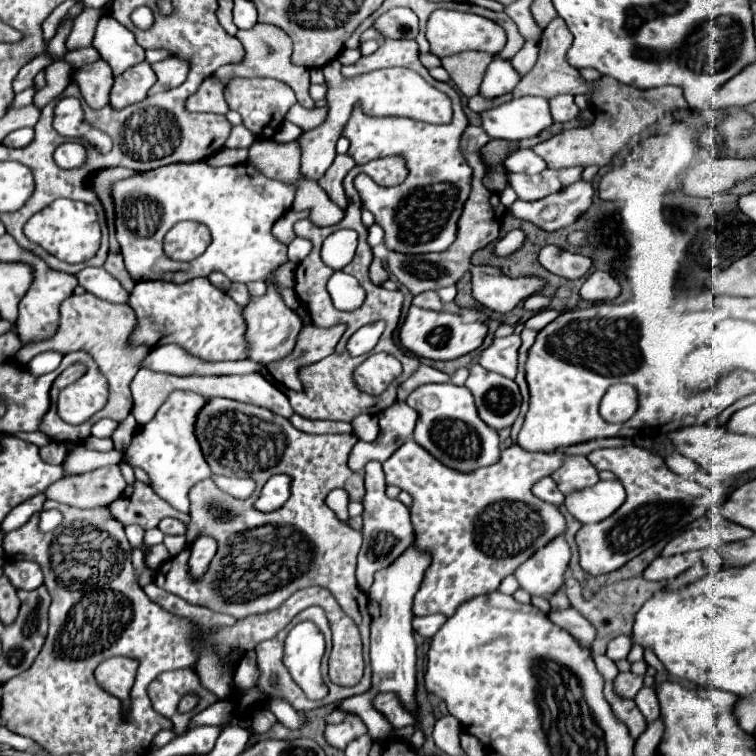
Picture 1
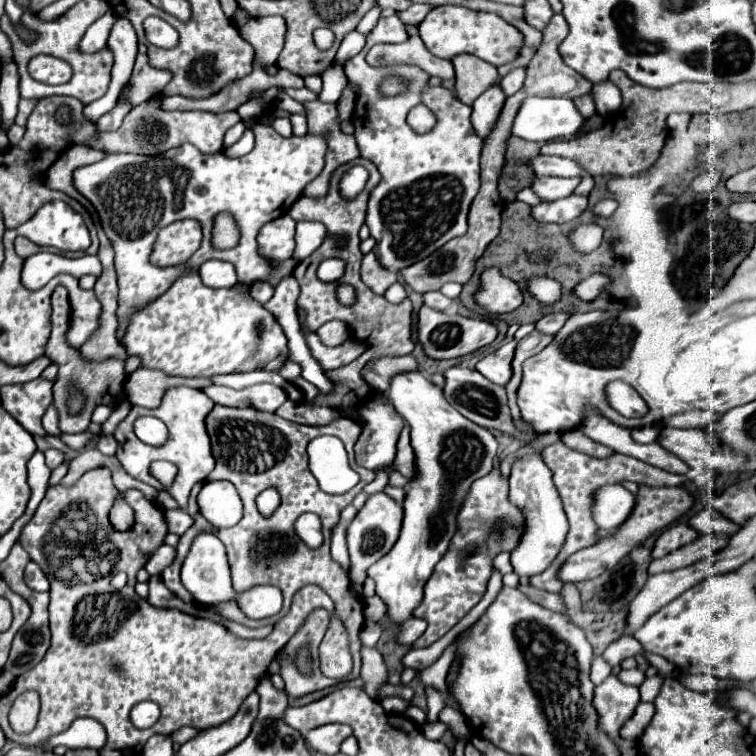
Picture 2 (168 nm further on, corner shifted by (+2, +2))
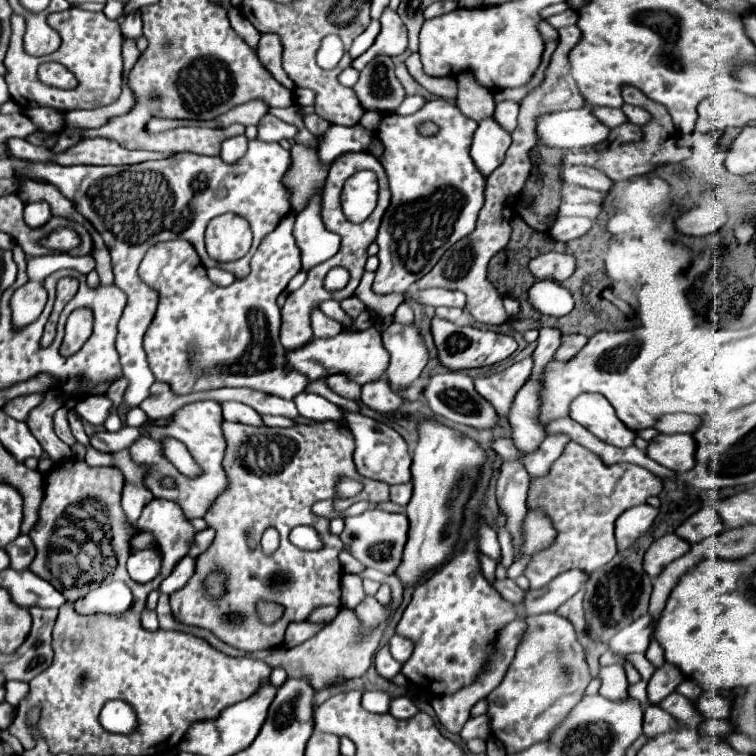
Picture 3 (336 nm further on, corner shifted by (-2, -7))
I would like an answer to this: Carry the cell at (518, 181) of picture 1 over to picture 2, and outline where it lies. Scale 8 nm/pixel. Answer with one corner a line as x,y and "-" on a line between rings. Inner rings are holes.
535,177
531,189
545,201
555,201
555,199
563,199
567,195
571,195
575,191
575,187
579,185
579,177

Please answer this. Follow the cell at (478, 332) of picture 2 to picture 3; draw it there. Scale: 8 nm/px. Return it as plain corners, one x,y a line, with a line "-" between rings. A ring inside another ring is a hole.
437,316
431,320
431,334
433,334
435,346
439,352
439,362
443,366
447,366
449,370
489,366
489,364
505,360
517,348
517,342
507,334
499,334
493,330
479,330
473,326
457,326
457,324
443,320
443,318
437,318

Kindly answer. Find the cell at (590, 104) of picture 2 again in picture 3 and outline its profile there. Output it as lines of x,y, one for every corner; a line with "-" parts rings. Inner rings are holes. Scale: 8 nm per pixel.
595,106
593,108
593,116
597,116
597,120
601,124
605,124
607,128
615,128
615,126
627,122
627,118
625,118
625,114
621,110
607,108
607,106

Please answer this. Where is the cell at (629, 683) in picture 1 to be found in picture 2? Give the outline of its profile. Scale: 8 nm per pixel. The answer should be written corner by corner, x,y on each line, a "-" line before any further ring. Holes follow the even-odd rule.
609,675
595,687
593,707
599,715
599,727
611,739
619,739
619,729
631,719
639,703
639,689
621,683
615,675

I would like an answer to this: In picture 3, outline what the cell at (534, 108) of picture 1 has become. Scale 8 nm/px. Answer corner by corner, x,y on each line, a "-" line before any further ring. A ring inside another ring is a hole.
591,108
559,110
537,116
537,142
541,146
587,148
607,140
609,132
611,130
593,116

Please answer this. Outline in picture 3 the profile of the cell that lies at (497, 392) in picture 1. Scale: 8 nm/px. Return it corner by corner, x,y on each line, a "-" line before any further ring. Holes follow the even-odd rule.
463,372
435,374
429,380
429,386
425,388
425,398
435,414
451,422
473,426
473,428
495,428
501,424
501,416
497,414
497,410
485,398
481,398
481,394
473,386
473,380

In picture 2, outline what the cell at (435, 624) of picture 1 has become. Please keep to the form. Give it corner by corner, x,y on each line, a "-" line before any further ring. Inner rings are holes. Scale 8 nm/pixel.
411,617
411,619
407,619
407,621
403,621
403,623
399,625
399,631
397,631
397,635
395,635
395,641
397,641
399,645
411,645
411,643
425,631
425,627
427,627
427,623
425,623
423,619

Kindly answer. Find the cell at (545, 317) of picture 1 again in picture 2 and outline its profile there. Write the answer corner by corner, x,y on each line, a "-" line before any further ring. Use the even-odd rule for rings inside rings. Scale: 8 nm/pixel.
553,313
553,315
545,315
539,323
537,323
537,331
555,337
557,331
561,331
561,327
565,325
565,319
569,319
569,315
565,313

